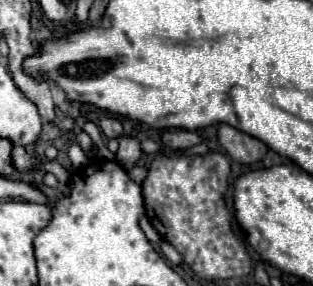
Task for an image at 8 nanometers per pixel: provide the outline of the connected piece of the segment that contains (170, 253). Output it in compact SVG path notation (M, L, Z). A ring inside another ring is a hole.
M163 241L161 243L161 251L165 253L165 257L173 263L173 265L179 265L179 263L183 263L183 255L173 247L173 245L169 245L167 241Z

